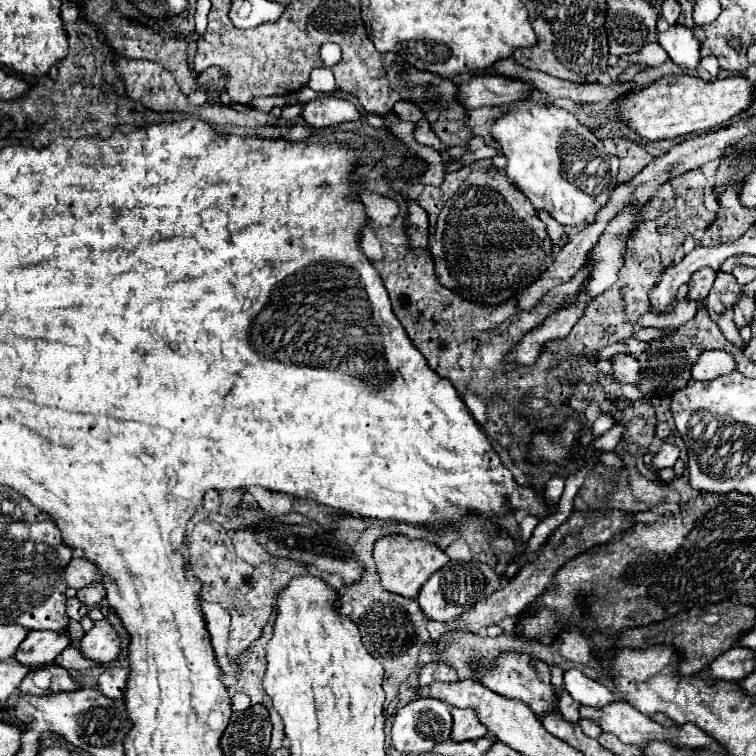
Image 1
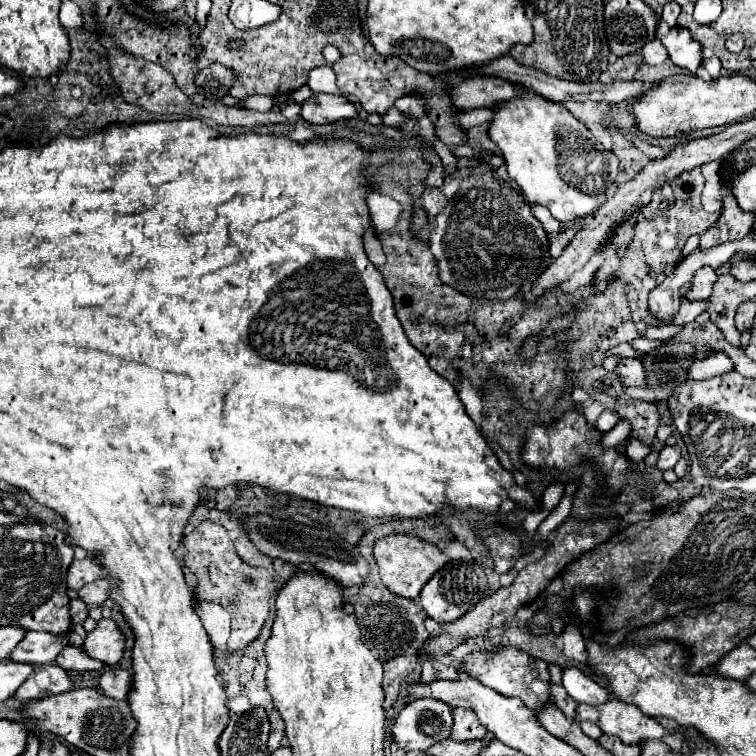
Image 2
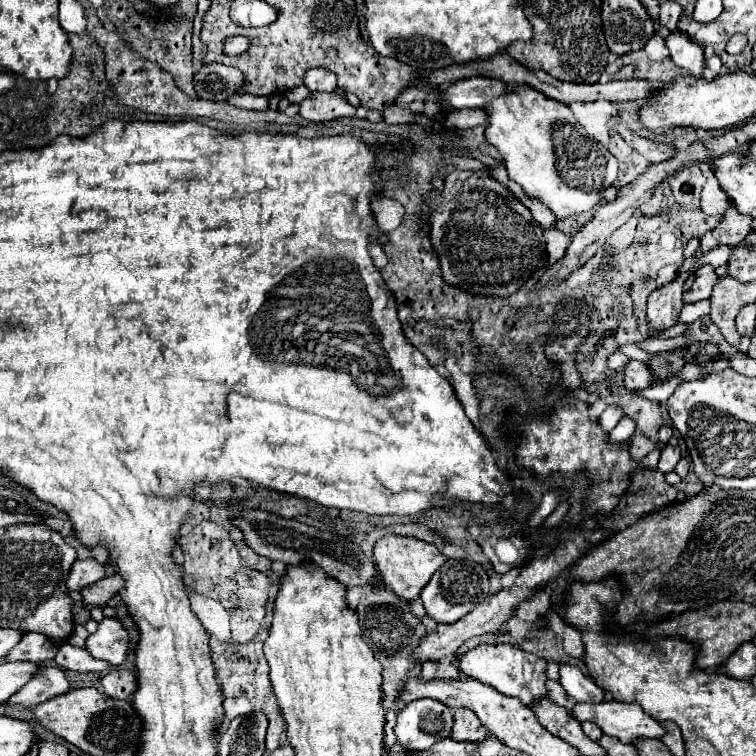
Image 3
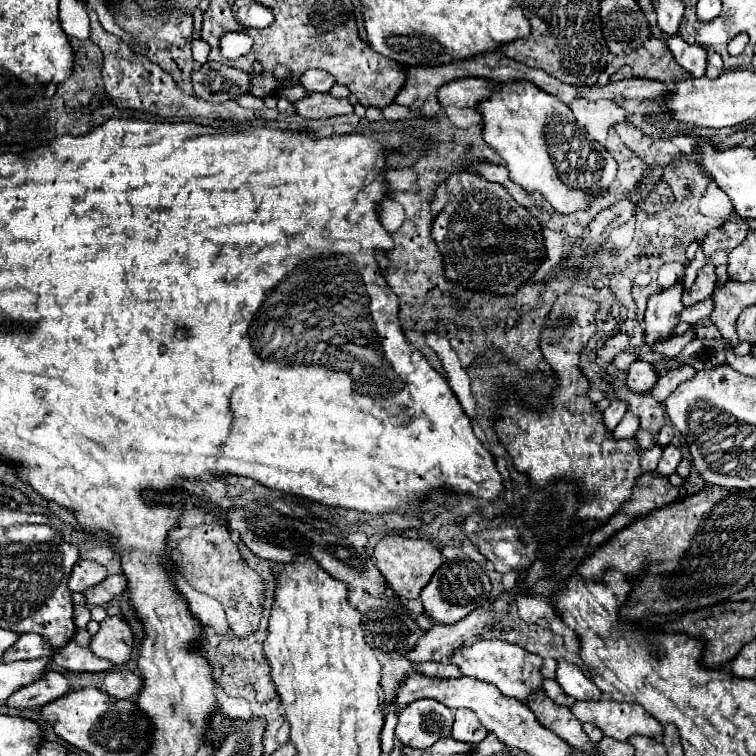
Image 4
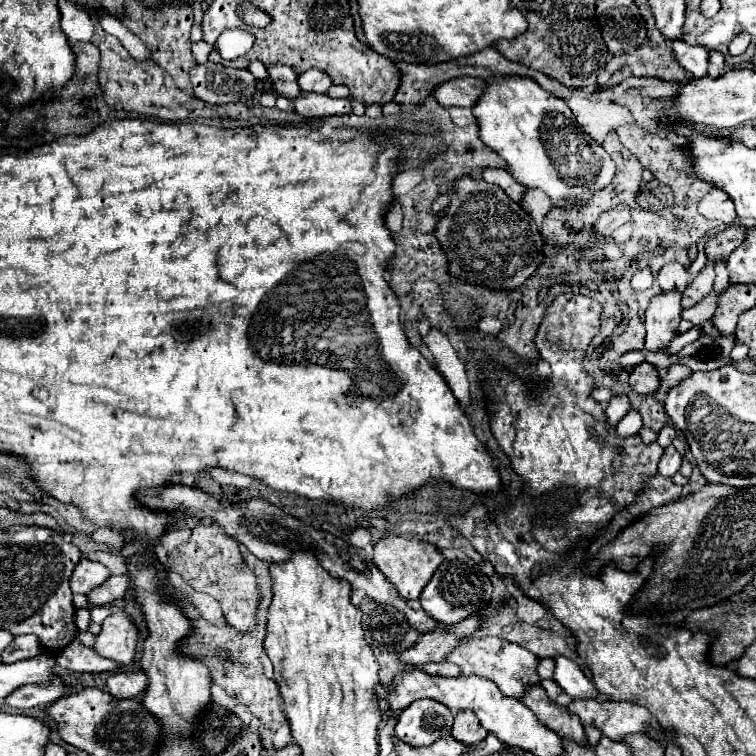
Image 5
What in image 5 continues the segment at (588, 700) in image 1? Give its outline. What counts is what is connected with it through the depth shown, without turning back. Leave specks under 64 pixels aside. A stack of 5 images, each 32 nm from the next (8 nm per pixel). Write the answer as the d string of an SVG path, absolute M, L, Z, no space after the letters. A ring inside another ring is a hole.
M566 656L554 658L554 676L552 680L572 698L596 698L596 686L584 676L582 668Z

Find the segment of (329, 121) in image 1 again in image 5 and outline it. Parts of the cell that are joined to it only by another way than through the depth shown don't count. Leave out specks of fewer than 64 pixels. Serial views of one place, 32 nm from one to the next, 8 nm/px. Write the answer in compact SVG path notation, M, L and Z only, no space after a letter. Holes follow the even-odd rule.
M300 92L300 96L296 96L292 102L294 110L304 118L322 118L352 112L348 98L330 98L328 94Z

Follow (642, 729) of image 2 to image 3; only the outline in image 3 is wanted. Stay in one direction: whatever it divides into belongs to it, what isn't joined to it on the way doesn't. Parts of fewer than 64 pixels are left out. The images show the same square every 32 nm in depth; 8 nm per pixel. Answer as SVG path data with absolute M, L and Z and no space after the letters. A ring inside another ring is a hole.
M604 700L600 704L578 702L572 714L580 722L594 722L606 736L614 736L624 744L636 738L660 738L662 726L648 716L638 704L626 704L616 700Z

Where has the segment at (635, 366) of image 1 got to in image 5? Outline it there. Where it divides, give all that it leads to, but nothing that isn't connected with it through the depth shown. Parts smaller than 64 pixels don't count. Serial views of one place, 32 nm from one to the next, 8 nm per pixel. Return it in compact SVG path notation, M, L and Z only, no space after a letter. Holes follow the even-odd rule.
M642 362L636 368L632 368L630 372L630 386L638 392L638 394L656 394L656 390L660 388L660 376L658 370L648 364Z

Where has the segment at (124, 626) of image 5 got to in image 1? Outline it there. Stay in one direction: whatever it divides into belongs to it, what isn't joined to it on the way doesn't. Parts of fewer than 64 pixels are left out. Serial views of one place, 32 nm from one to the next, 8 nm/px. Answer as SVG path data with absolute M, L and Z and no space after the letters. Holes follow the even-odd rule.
M102 618L100 622L94 624L94 628L90 632L86 632L86 636L80 642L80 650L90 660L96 660L102 664L114 662L120 654L120 636L110 626L110 622L106 618Z

